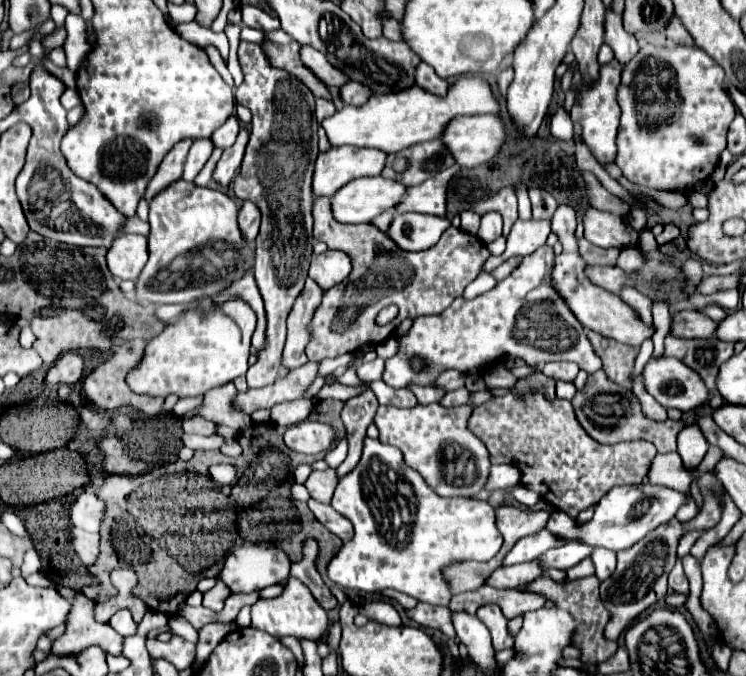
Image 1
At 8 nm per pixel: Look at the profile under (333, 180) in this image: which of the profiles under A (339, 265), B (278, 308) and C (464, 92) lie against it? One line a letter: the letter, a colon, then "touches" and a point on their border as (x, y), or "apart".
A: apart
B: touches (312, 176)
C: touches (360, 147)

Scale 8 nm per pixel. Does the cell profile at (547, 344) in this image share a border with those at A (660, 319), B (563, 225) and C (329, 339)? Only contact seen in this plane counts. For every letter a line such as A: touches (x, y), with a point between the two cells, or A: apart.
A: apart
B: touches (562, 299)
C: touches (441, 312)

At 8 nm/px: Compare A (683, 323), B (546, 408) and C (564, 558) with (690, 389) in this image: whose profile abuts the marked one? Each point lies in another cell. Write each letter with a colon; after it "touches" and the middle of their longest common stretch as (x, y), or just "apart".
A: apart
B: apart
C: apart

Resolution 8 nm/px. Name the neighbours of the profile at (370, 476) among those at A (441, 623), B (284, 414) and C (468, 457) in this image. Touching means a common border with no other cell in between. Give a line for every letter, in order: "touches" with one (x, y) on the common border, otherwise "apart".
A: touches (432, 603)
B: apart
C: touches (443, 496)

